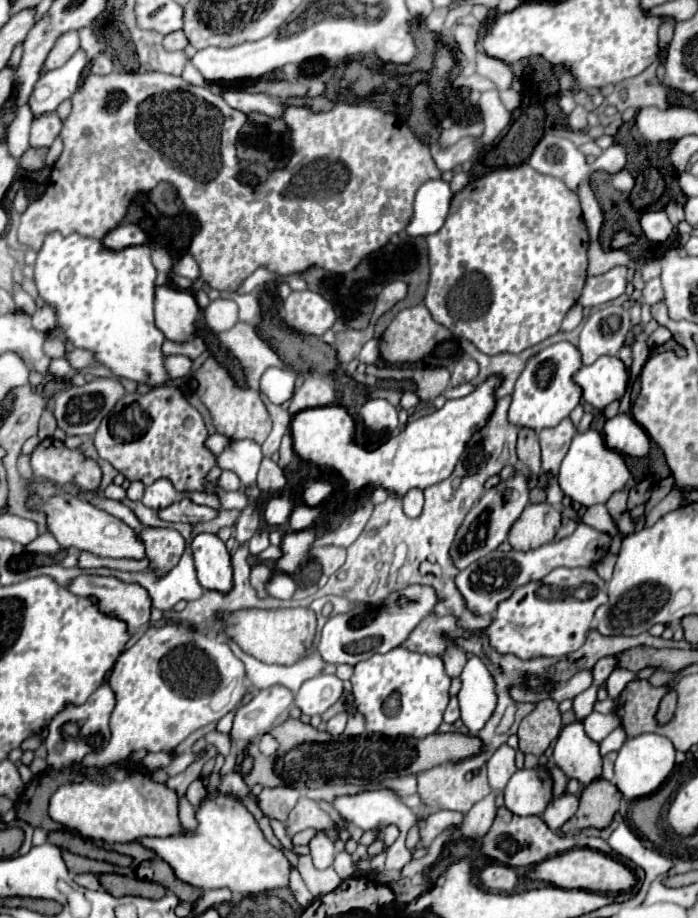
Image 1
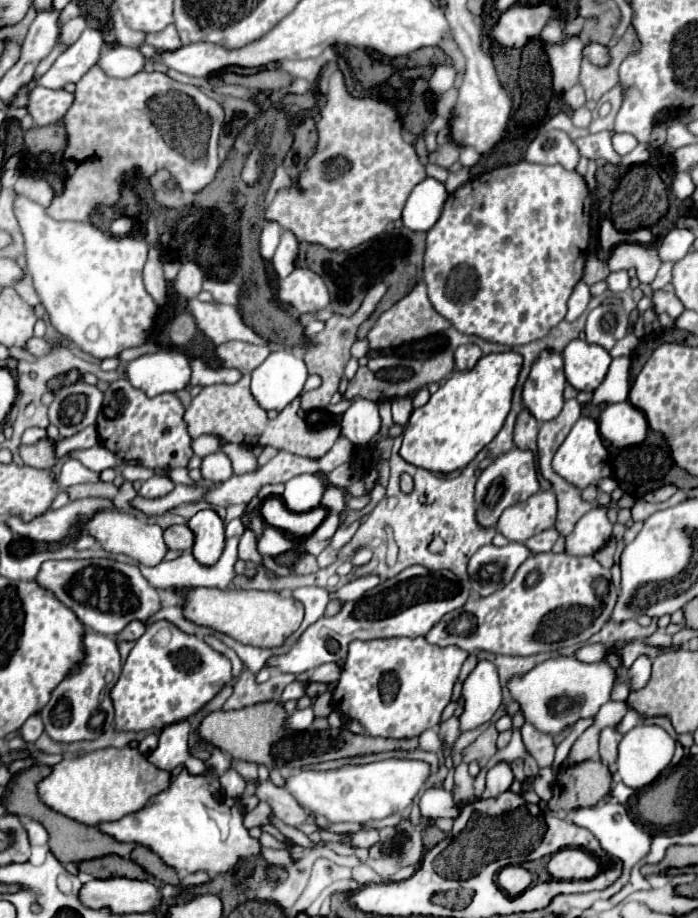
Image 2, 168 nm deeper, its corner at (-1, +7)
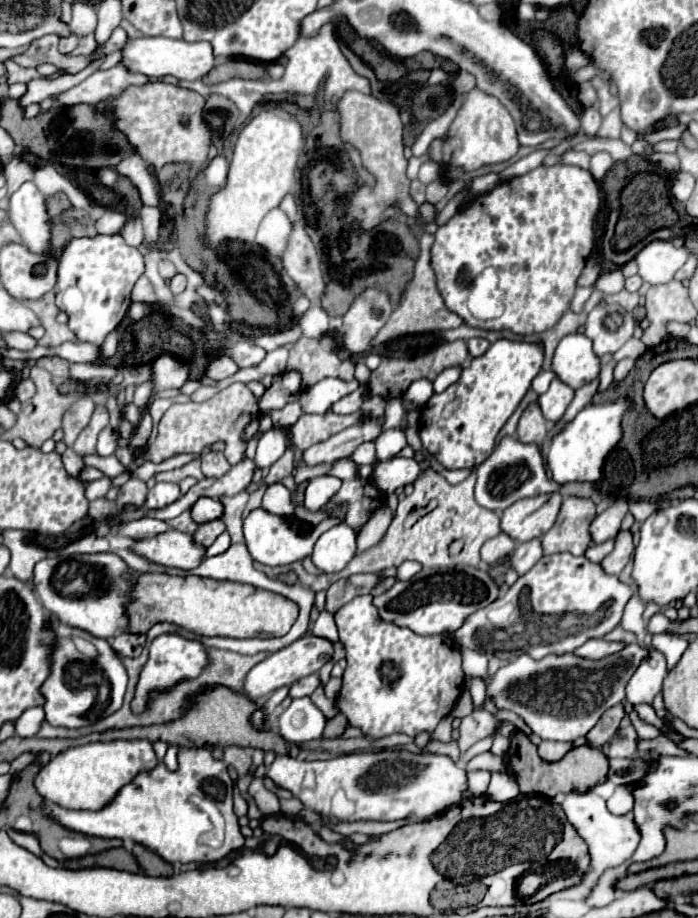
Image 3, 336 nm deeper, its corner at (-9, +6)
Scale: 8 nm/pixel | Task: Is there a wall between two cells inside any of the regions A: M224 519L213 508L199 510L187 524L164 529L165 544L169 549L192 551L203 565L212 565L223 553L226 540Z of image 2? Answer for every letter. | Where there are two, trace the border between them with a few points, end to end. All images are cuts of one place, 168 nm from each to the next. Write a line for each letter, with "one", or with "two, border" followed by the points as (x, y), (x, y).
A: two, border (187, 524), (194, 535), (194, 541), (191, 546), (192, 550)

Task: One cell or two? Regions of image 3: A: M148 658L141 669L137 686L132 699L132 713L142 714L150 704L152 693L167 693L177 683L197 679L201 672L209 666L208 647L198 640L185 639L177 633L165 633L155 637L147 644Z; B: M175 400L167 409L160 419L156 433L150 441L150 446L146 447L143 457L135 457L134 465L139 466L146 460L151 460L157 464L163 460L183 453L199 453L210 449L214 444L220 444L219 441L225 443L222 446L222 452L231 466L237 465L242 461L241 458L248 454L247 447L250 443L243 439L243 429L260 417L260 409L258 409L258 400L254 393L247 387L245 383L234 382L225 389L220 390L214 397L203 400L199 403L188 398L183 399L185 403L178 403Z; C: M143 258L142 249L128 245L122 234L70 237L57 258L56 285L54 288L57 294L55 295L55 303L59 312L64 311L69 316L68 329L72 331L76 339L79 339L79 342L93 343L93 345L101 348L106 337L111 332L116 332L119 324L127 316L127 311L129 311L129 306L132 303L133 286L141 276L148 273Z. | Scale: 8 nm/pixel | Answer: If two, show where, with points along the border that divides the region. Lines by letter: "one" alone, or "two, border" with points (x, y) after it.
A: one
B: one
C: one

